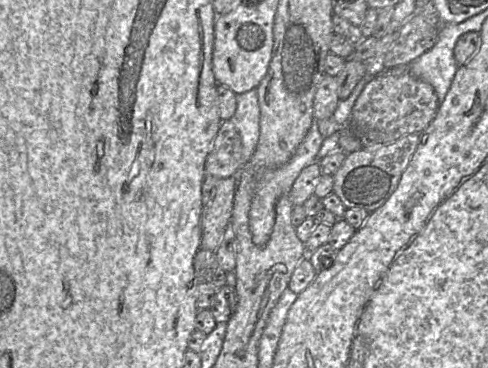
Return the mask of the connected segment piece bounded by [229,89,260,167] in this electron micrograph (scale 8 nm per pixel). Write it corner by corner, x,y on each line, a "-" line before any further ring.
256,89
236,95
236,111
231,120
242,143
242,167
249,164
259,139
260,108

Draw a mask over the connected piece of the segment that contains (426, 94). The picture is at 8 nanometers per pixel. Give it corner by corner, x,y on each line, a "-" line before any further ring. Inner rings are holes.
407,66
389,68
374,76
356,99
347,126
363,148
379,148
401,137
424,131
438,111
434,88
414,77

